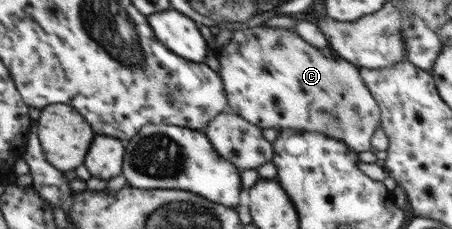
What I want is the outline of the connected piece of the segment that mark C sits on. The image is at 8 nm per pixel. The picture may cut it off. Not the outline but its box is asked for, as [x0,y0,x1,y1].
[213,24,381,154]

